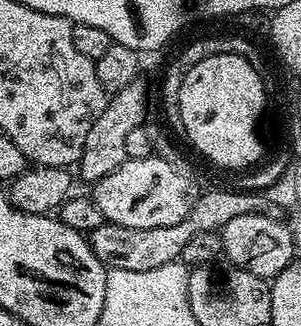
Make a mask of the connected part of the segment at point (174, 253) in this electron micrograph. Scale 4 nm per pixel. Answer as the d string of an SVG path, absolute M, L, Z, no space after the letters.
M215 188L212 192L196 195L195 204L189 214L177 226L157 226L149 230L137 230L129 226L103 223L89 233L92 252L108 269L157 270L157 266L176 263L182 257L185 246L199 232L219 232L229 218L241 218L241 214L261 214L274 220L280 219L279 208L263 196L251 192L222 192Z

